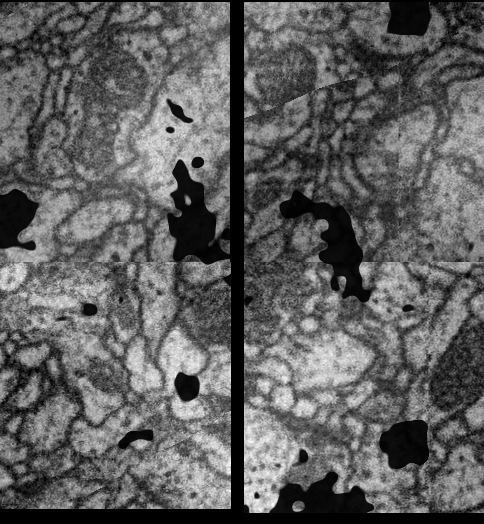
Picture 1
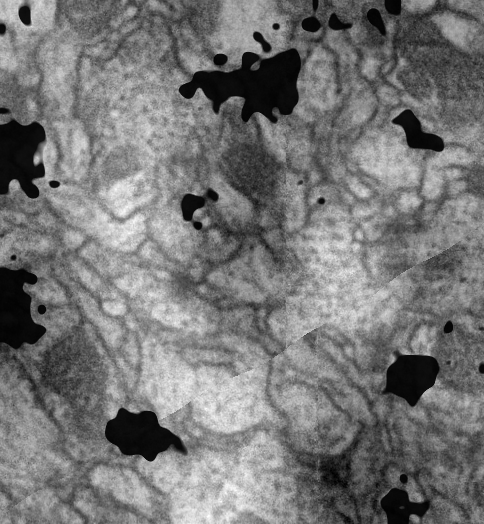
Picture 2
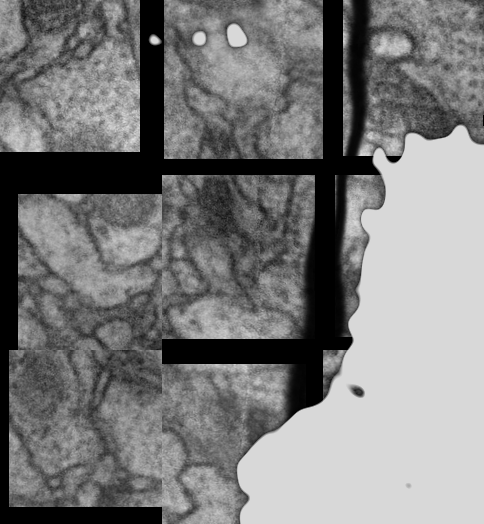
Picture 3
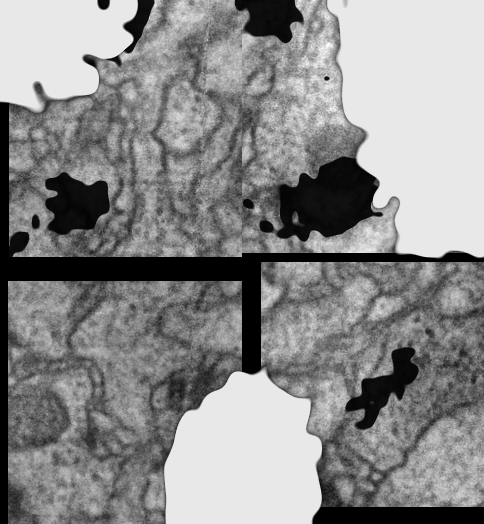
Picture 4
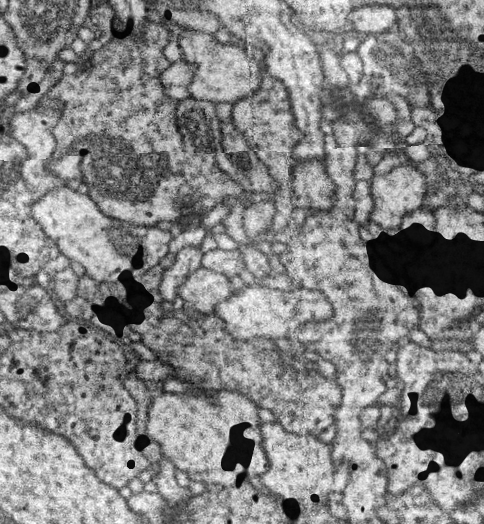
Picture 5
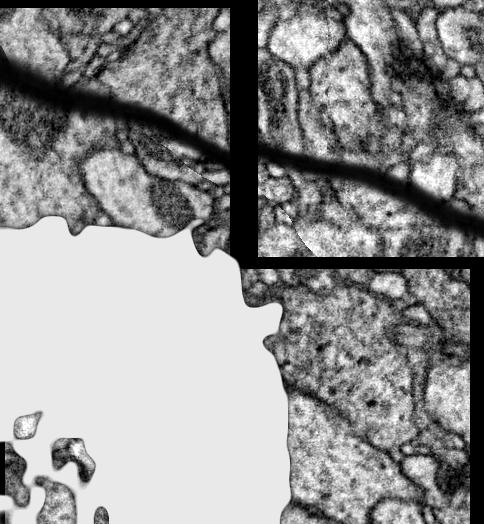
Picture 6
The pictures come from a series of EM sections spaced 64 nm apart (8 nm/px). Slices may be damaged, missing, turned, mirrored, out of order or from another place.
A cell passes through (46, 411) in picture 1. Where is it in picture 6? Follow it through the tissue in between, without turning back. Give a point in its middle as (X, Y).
(273, 252)

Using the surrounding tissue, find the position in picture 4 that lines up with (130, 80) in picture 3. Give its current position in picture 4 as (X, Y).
(303, 78)

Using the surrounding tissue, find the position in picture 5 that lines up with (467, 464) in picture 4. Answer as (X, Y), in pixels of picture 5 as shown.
(34, 481)

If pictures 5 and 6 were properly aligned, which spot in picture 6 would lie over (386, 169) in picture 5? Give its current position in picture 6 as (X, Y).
(424, 150)

